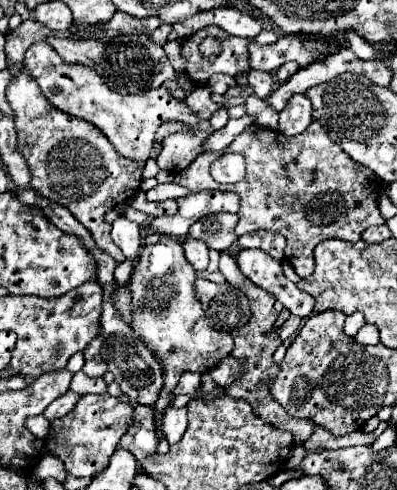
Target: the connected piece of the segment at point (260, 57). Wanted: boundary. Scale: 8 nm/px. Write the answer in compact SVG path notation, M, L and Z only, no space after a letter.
M281 37L277 43L273 45L257 45L255 39L247 39L247 49L249 49L249 57L251 57L251 67L259 69L259 71L277 71L283 63L287 61L297 61L301 67L313 63L321 53L325 53L327 49L333 49L335 43L327 45L327 41L319 41L319 39L301 39L301 37Z

